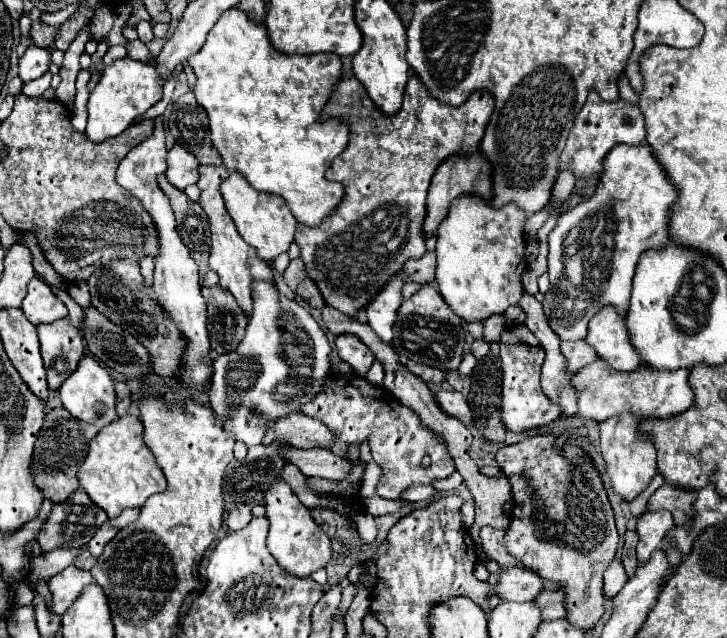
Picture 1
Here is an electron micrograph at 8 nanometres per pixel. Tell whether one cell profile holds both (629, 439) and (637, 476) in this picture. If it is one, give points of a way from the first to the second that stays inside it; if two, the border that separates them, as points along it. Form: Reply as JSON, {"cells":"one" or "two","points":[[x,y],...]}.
{"cells":"one","points":[[617,443]]}

